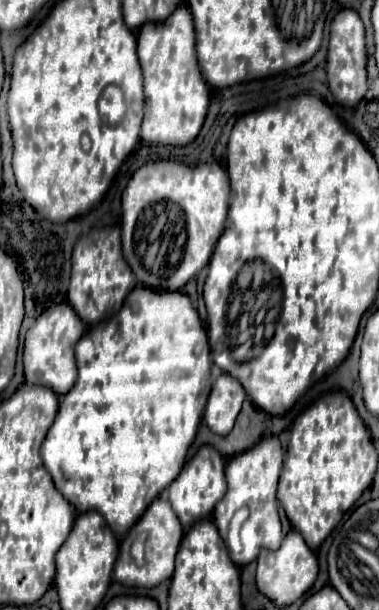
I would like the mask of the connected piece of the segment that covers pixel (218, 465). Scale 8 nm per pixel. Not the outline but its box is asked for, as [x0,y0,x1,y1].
[169,446,227,528]

